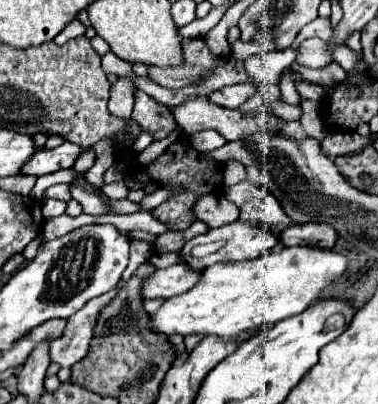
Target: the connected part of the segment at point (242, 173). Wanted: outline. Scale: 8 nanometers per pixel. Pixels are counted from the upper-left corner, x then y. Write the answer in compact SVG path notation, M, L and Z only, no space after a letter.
M228 161L224 165L224 187L232 187L246 179L246 169L240 161Z

